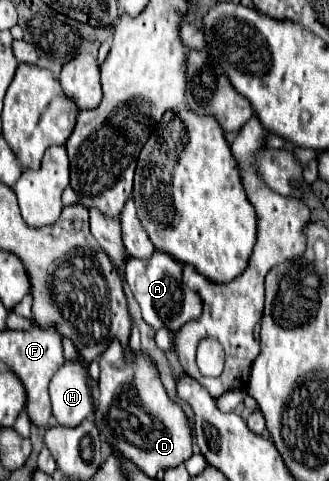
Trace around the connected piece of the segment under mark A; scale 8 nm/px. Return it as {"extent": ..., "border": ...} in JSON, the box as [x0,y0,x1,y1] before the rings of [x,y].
{"extent":[126,251,204,331],"border":[[[154,251],[150,259],[128,257],[126,283],[142,309],[142,317],[148,321],[150,319],[170,321],[170,331],[178,331],[182,325],[200,317],[202,313],[204,303],[200,301],[200,295],[196,295],[182,283],[182,263],[162,251]]]}

